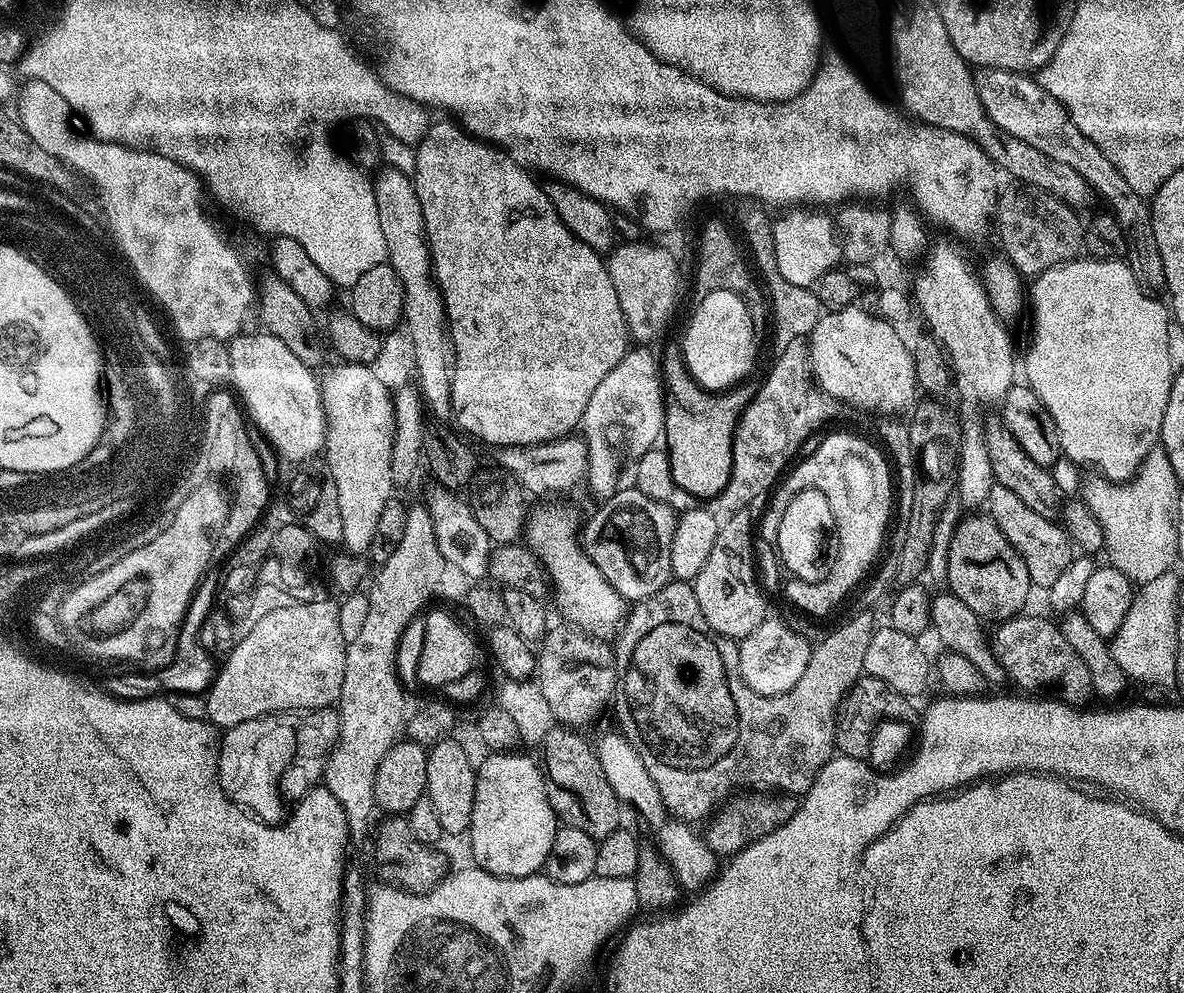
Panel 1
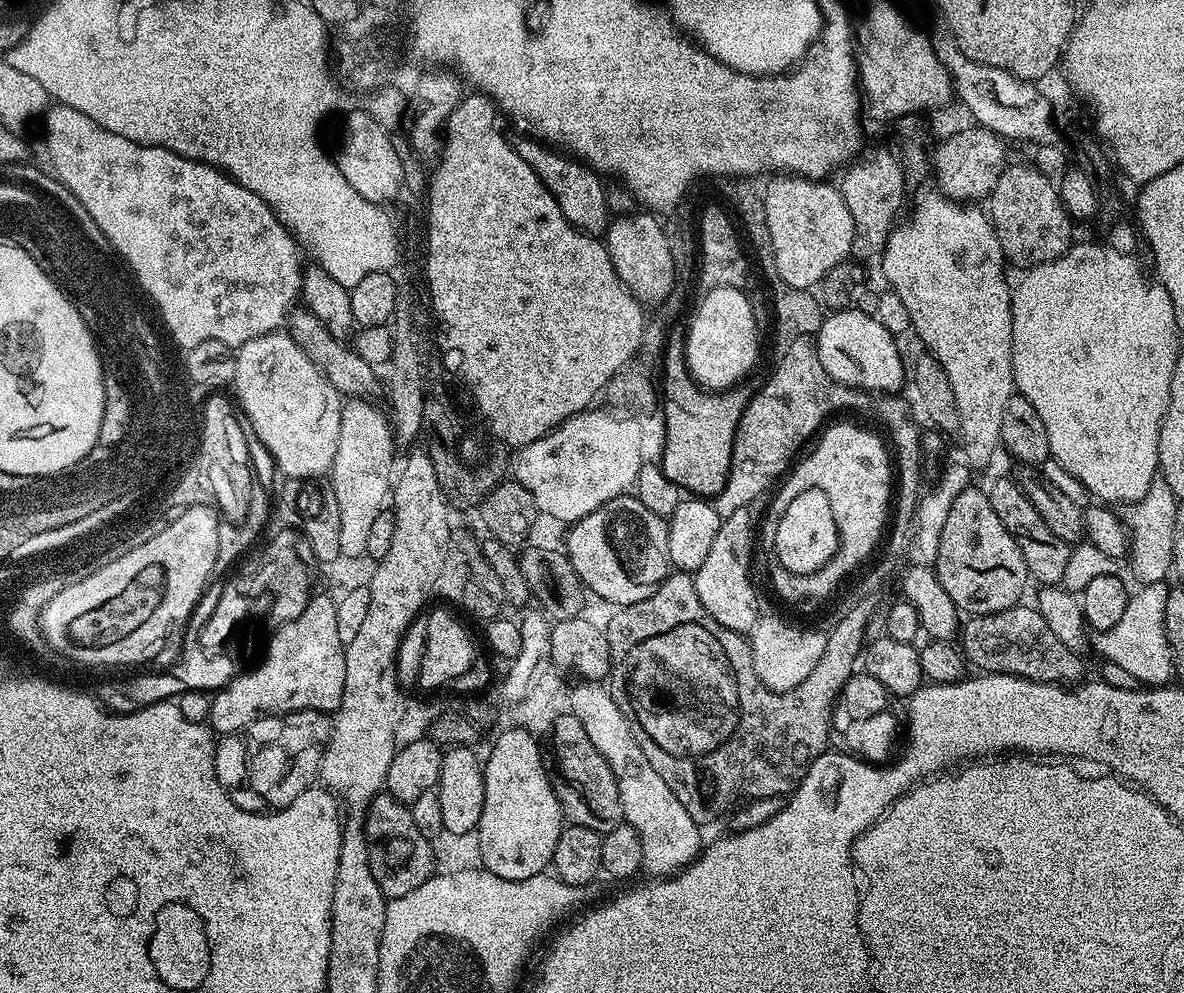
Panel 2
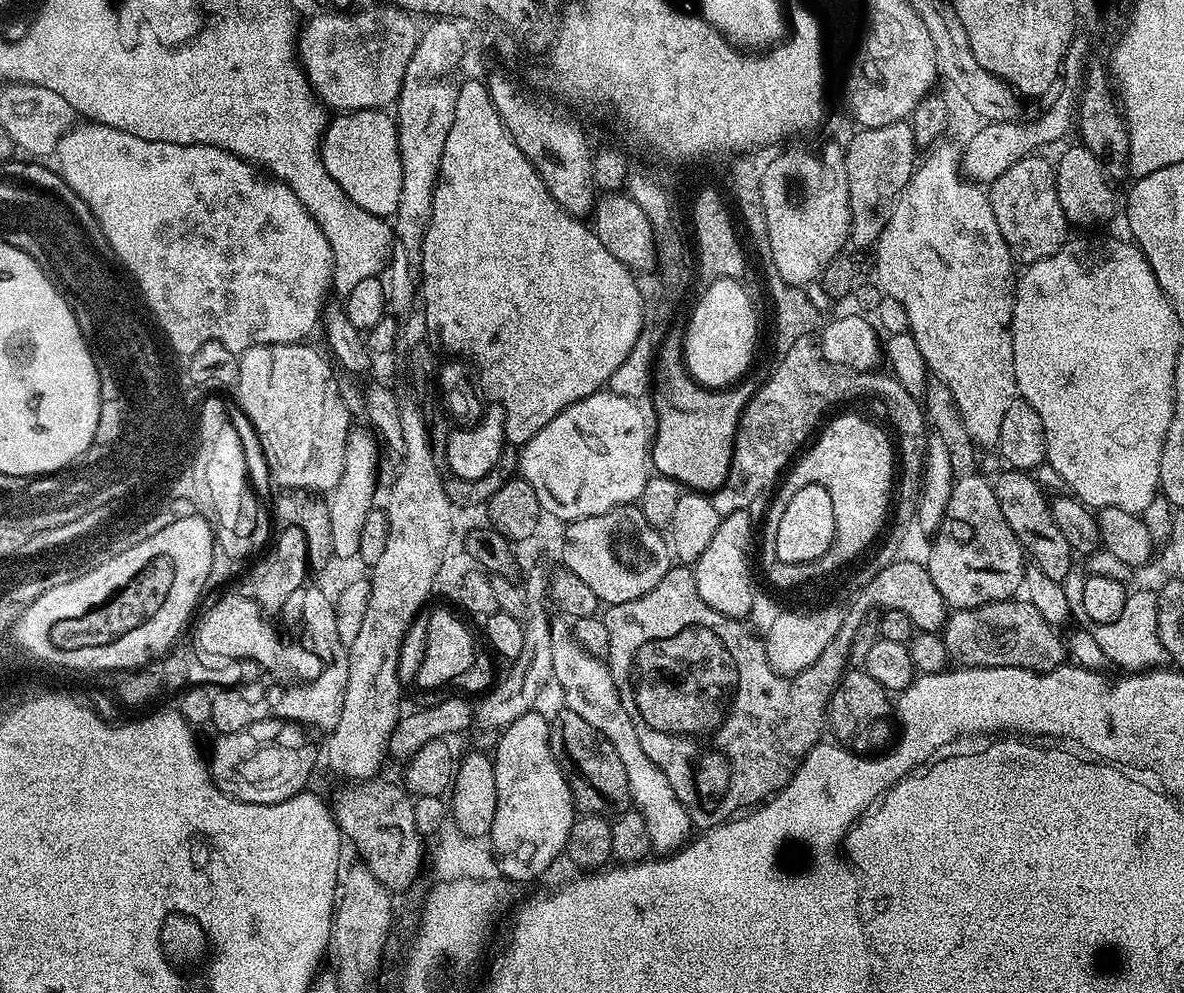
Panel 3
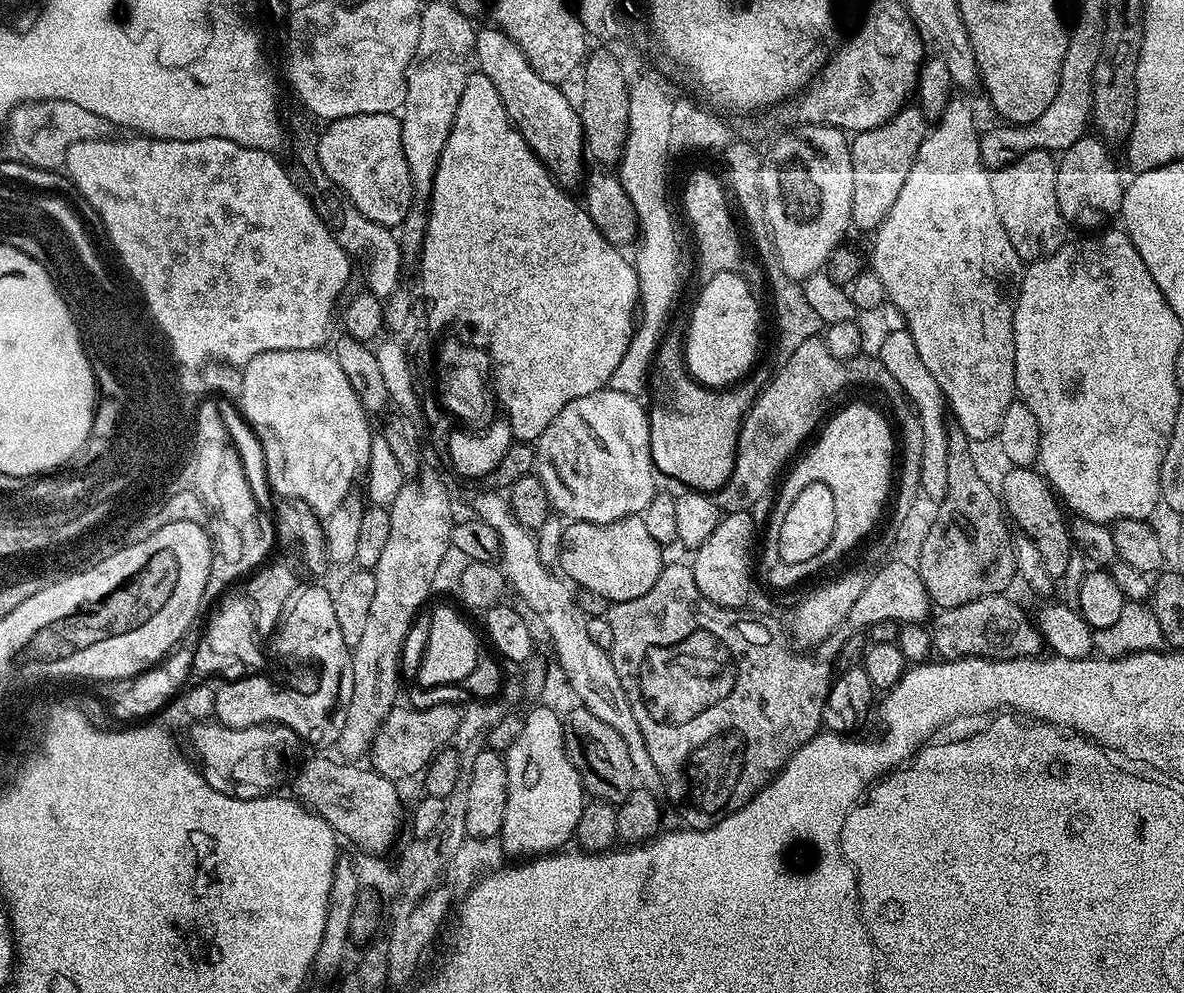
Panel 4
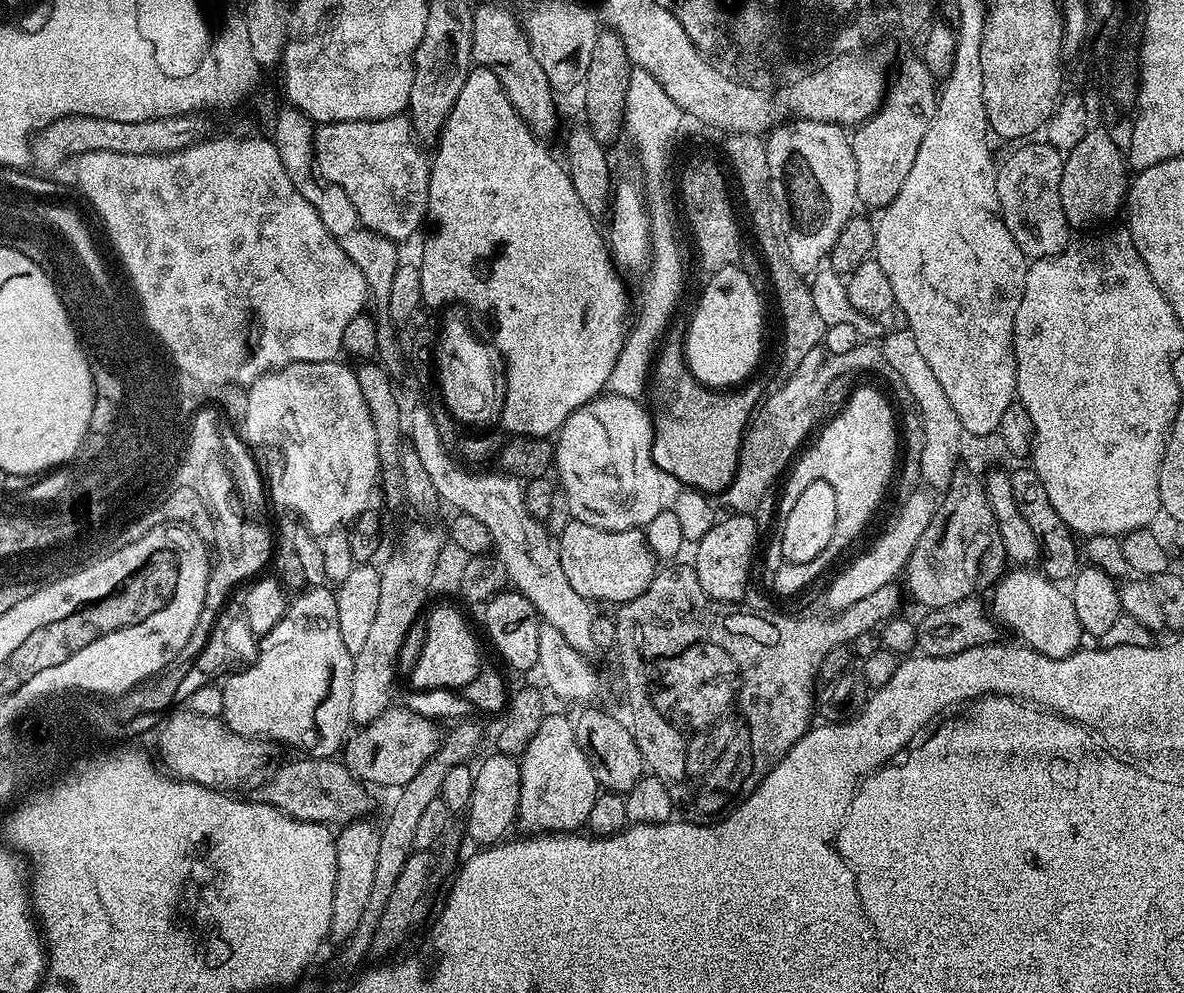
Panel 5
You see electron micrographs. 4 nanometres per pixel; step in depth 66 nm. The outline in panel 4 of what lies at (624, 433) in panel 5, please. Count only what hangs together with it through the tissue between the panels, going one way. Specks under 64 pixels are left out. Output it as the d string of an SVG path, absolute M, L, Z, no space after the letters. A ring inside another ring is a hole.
M607 386L599 388L594 394L586 394L582 398L574 398L574 402L570 402L566 406L562 406L562 410L558 414L558 418L554 418L554 422L550 422L550 426L546 426L546 430L542 430L542 434L534 441L535 449L535 469L534 475L541 480L542 486L548 494L551 507L563 517L566 513L571 512L569 521L590 522L591 524L609 524L610 522L618 522L627 516L639 516L644 513L646 506L650 506L650 502L656 497L658 491L658 473L655 464L652 462L652 451L650 450L650 434L648 433L648 414L643 403L635 396L630 394L622 394L618 390Z

